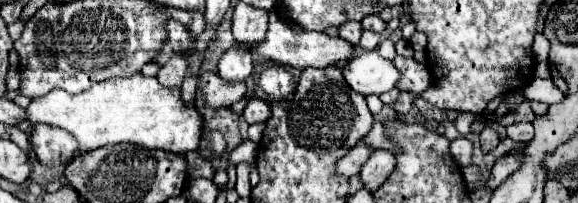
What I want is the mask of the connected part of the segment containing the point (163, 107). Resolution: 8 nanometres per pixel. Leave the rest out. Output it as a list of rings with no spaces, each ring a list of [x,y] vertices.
[[[144,74],[98,82],[80,94],[52,90],[42,98],[32,100],[26,110],[30,126],[50,124],[68,130],[78,140],[80,152],[88,152],[106,144],[132,142],[146,148],[162,148],[184,154],[200,146],[204,124],[196,106],[184,104],[180,90],[166,90],[166,86],[156,82],[156,76],[150,78]]]

